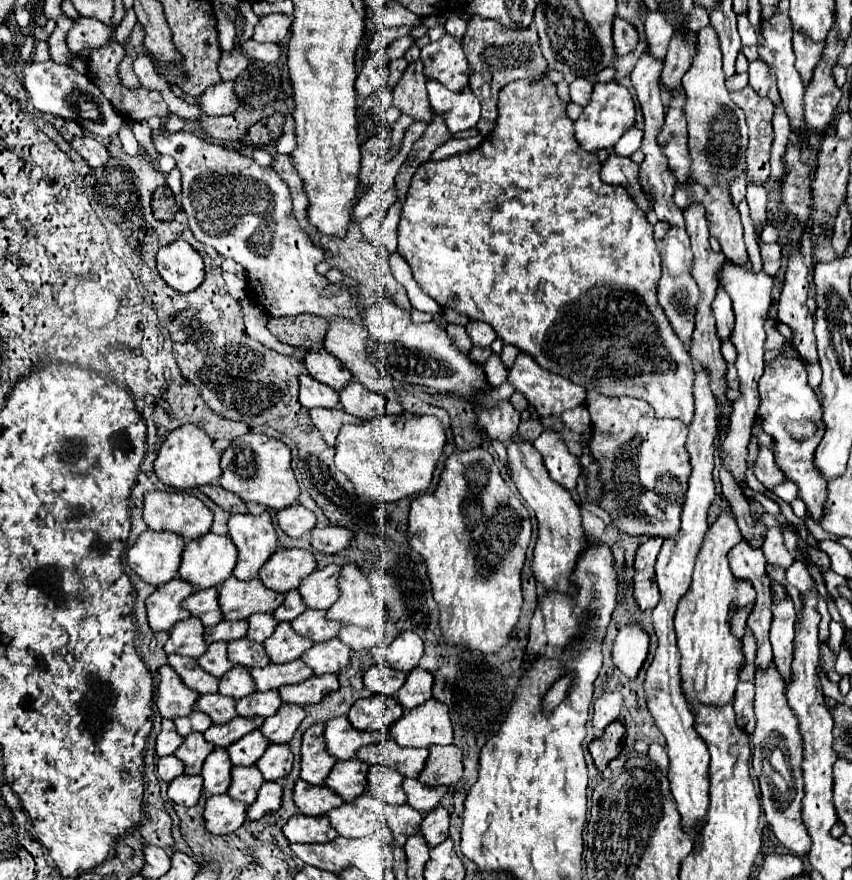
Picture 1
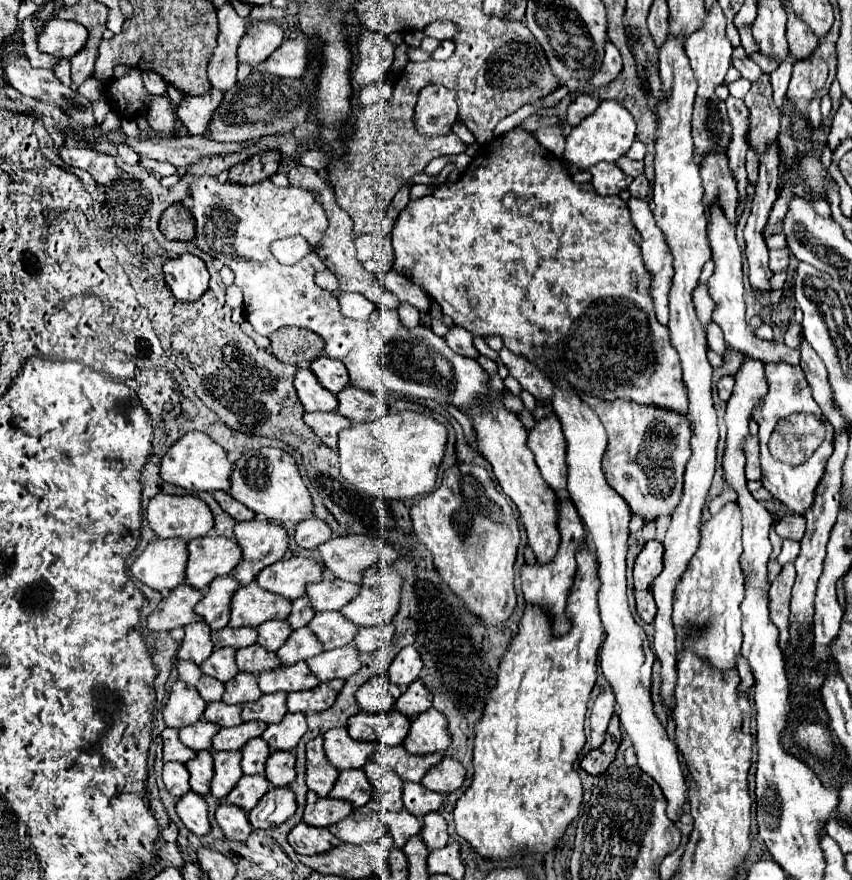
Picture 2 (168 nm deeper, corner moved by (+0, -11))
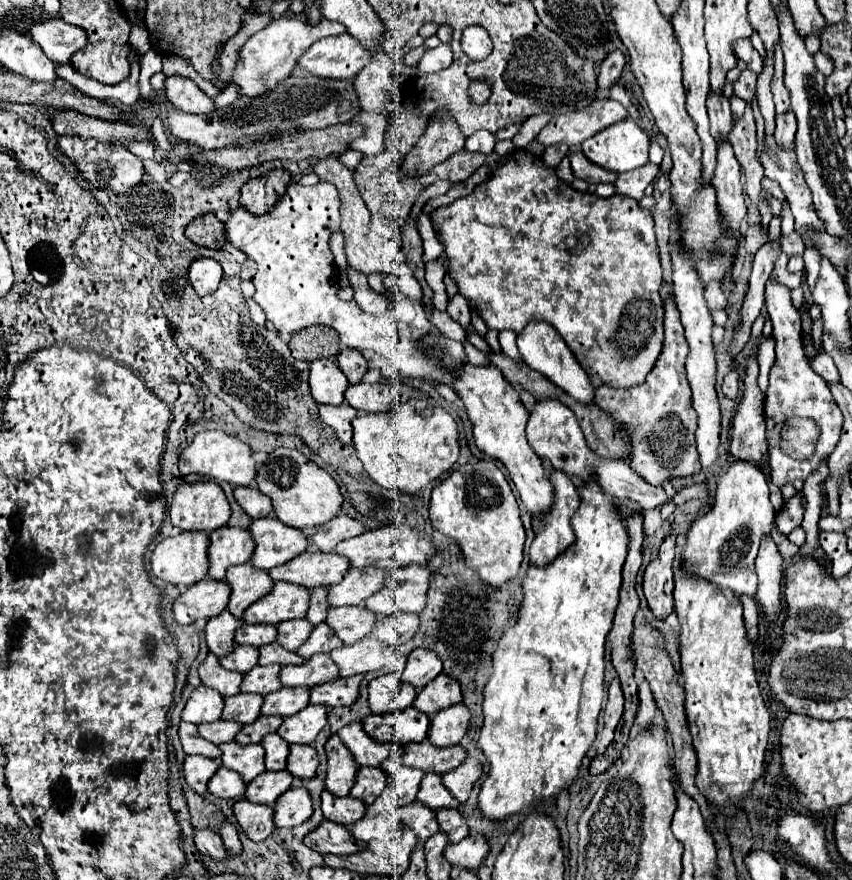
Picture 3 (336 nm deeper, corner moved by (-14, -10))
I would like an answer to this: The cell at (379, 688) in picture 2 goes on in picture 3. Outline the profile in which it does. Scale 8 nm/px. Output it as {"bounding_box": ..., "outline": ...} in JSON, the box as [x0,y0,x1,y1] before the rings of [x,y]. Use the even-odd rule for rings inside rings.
{"bounding_box":[369,673,417,713],"outline":[[[387,673],[369,683],[369,707],[371,713],[399,713],[415,701],[417,693],[413,685],[403,683],[399,675]]]}

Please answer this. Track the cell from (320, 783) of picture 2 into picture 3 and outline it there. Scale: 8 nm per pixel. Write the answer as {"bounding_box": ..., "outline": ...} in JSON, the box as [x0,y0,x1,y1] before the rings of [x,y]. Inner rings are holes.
{"bounding_box":[325,735,359,797],"outline":[[[337,735],[329,737],[329,741],[325,743],[325,751],[329,757],[325,787],[327,787],[327,791],[331,791],[337,797],[345,797],[345,795],[349,795],[351,787],[355,785],[359,767],[355,763],[351,751],[345,747],[345,743]]]}

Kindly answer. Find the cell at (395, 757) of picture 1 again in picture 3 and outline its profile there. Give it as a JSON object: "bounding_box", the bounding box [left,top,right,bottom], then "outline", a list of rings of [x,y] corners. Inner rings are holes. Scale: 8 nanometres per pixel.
{"bounding_box":[401,741,467,775],"outline":[[[429,741],[407,743],[405,753],[401,755],[403,765],[421,769],[425,773],[435,773],[435,775],[443,775],[447,771],[453,771],[465,759],[467,759],[467,753],[461,745],[435,747]]]}

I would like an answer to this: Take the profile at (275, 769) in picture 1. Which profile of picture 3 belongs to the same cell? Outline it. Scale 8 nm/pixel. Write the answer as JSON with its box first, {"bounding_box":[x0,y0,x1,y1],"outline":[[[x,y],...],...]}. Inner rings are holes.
{"bounding_box":[287,745,319,779],"outline":[[[291,745],[291,753],[287,757],[287,771],[293,777],[299,777],[299,779],[313,777],[317,771],[317,765],[319,765],[319,759],[313,745]]]}

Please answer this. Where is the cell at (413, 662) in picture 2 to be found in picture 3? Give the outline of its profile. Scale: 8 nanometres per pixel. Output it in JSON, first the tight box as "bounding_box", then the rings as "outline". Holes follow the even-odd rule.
{"bounding_box":[403,647,441,689],"outline":[[[419,647],[411,651],[407,667],[403,671],[403,681],[411,683],[417,689],[423,689],[431,679],[435,679],[441,673],[441,661],[439,657],[425,647]]]}

